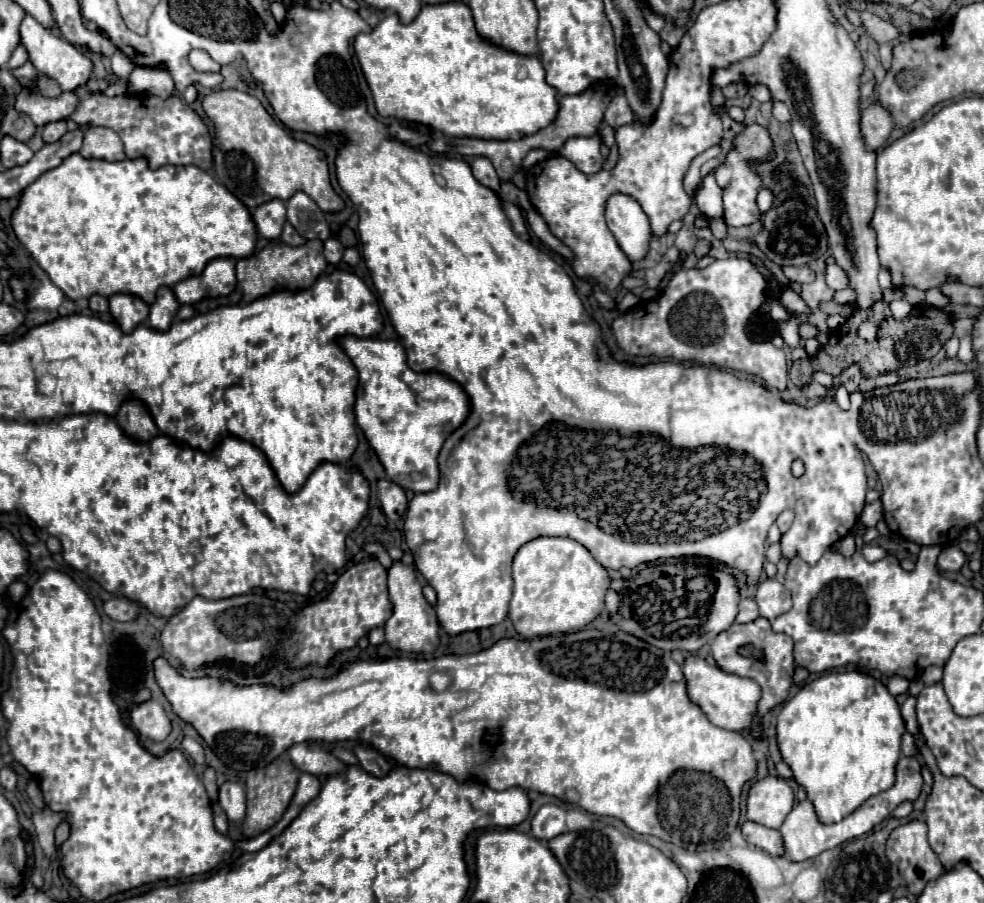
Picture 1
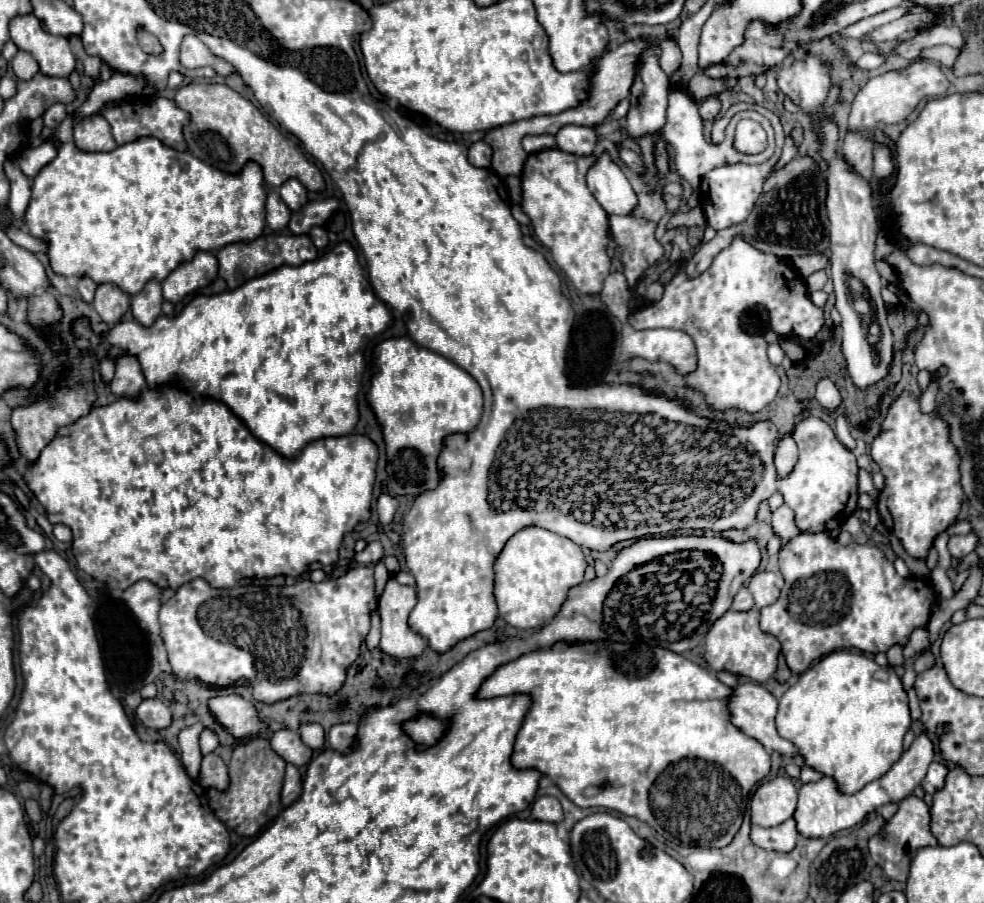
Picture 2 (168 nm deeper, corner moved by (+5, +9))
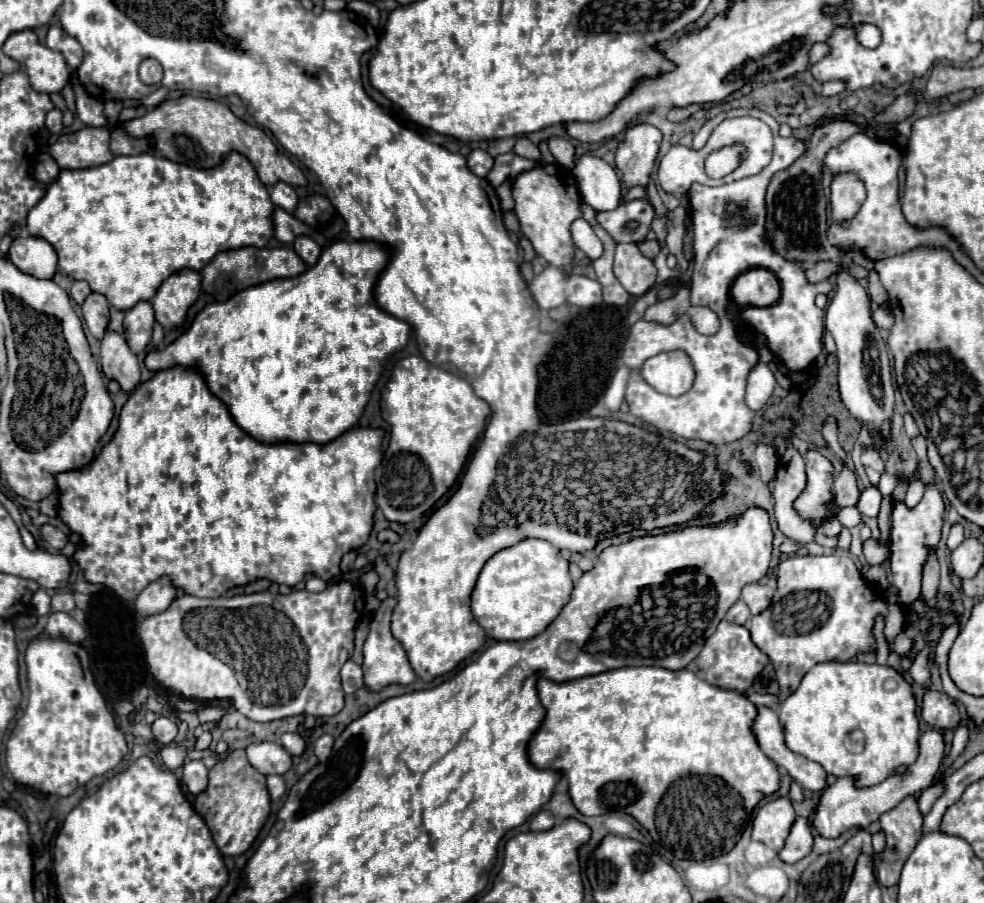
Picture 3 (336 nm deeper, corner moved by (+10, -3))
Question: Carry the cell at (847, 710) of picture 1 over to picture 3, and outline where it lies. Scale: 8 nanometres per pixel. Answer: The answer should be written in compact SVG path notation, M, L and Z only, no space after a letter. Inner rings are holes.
M824 662L816 664L802 678L796 692L792 692L778 708L780 724L784 726L786 746L808 760L814 760L826 768L828 774L838 778L854 776L858 786L872 786L890 776L898 766L910 766L920 752L918 738L918 716L916 698L912 684L894 668L864 662ZM894 678L898 682L896 690L884 690L884 682Z

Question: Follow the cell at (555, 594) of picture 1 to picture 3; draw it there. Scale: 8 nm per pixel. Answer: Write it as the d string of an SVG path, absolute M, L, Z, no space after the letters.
M526 538L516 546L496 552L482 568L472 590L470 610L484 632L496 640L528 640L544 632L566 606L572 592L568 560L546 540Z

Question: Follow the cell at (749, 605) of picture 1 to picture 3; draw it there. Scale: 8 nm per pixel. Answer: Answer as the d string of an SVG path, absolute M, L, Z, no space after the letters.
M738 600L730 610L728 610L728 614L726 614L726 620L728 622L734 622L734 624L746 624L748 620L750 620L750 610L748 610L748 606L742 602L742 600Z

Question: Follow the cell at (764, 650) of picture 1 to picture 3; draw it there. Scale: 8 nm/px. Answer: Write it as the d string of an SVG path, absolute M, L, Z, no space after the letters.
M722 620L718 624L716 632L706 640L700 656L696 658L696 664L698 664L700 674L702 674L702 678L706 682L710 682L710 684L714 684L718 688L746 692L752 686L752 680L768 664L768 656L754 646L754 642L750 640L750 632L746 630L746 626Z

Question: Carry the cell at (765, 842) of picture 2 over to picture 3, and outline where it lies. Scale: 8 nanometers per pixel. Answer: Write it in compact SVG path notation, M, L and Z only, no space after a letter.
M800 816L800 818L796 818L796 822L790 830L790 836L786 838L786 844L784 844L782 852L778 852L778 856L780 856L780 860L794 864L810 854L812 844L814 844L814 834L812 834L810 820Z

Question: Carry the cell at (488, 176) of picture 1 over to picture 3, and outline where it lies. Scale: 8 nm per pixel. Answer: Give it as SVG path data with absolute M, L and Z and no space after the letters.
M472 150L470 152L470 156L468 156L468 168L476 174L476 176L480 176L480 178L486 178L486 174L490 172L490 168L492 168L492 164L494 164L494 158L486 152L486 150Z

